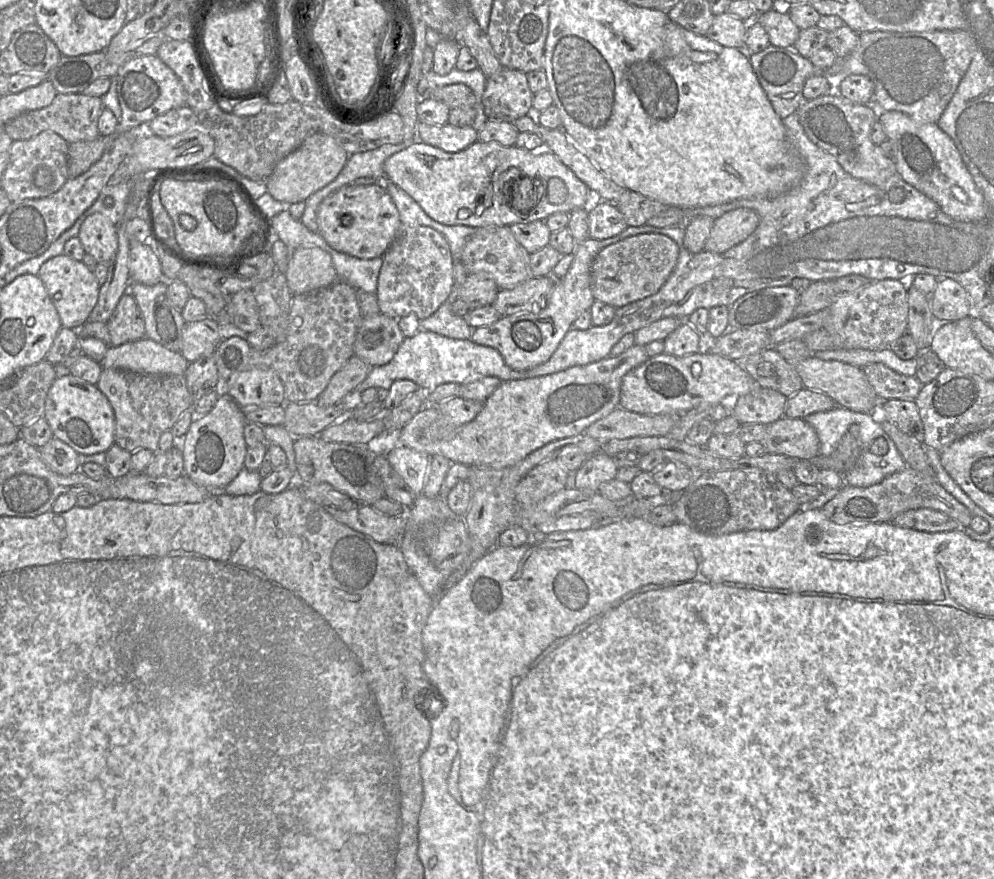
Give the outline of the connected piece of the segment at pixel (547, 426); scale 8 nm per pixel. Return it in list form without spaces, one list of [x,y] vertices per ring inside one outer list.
[[[633,345],[620,355],[609,355],[587,365],[573,366],[561,372],[530,379],[503,381],[484,401],[478,415],[471,422],[459,426],[456,429],[456,435],[449,440],[431,442],[423,437],[423,431],[441,416],[437,406],[425,405],[398,432],[398,445],[424,453],[429,457],[441,455],[451,463],[460,463],[470,467],[502,469],[513,466],[553,441],[584,433],[592,423],[619,407],[623,377],[648,358],[645,346]]]

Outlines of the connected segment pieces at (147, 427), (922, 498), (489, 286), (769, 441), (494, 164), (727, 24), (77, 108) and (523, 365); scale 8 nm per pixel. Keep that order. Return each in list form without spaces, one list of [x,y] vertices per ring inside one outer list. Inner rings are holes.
[[[102,368],[95,385],[106,396],[114,412],[114,444],[130,453],[138,449],[158,452],[161,434],[171,430],[184,411],[192,409],[183,375],[151,375],[128,369]]]
[[[910,467],[895,472],[880,483],[869,487],[845,485],[821,510],[832,522],[844,525],[891,522],[899,514],[919,508],[940,511],[958,521],[962,528],[969,527],[973,517],[962,503],[941,486],[934,475],[925,474]]]
[[[468,274],[464,283],[458,288],[457,297],[464,301],[471,310],[491,305],[499,288],[496,283],[484,274]]]
[[[783,416],[767,425],[760,443],[766,453],[809,460],[819,455],[819,438],[815,429],[802,418]]]
[[[420,140],[411,141],[404,150],[390,156],[384,163],[384,176],[410,195],[433,220],[445,225],[464,225],[473,228],[487,226],[511,226],[536,220],[545,221],[556,212],[570,213],[575,209],[588,208],[595,197],[587,185],[553,153],[532,154],[526,148],[502,146],[497,142],[476,141],[466,149],[449,153]],[[533,189],[533,206],[526,213],[512,208],[515,195],[522,190]]]
[[[726,12],[714,16],[705,36],[722,46],[744,49],[747,27],[748,23]]]
[[[57,93],[49,106],[24,112],[8,121],[3,127],[13,141],[30,139],[45,130],[57,133],[68,144],[78,141],[92,141],[100,136],[98,120],[104,108],[101,97],[87,96],[83,93]]]
[[[594,238],[577,243],[573,252],[574,259],[565,276],[556,280],[546,303],[536,311],[518,313],[501,317],[495,323],[473,329],[470,340],[478,345],[487,346],[497,350],[504,362],[517,371],[528,371],[545,363],[558,348],[566,333],[573,327],[576,318],[589,310],[595,301],[591,290],[591,266],[599,251],[599,241]]]

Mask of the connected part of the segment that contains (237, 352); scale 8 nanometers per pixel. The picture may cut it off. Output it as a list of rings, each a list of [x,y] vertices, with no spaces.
[[[343,281],[305,294],[294,294],[289,313],[287,336],[283,342],[275,343],[265,350],[256,350],[246,339],[233,336],[220,341],[214,351],[220,388],[225,392],[227,381],[241,371],[251,368],[274,370],[283,386],[286,403],[314,402],[327,387],[332,376],[354,355],[353,345],[362,321],[362,313],[356,297],[356,289]]]

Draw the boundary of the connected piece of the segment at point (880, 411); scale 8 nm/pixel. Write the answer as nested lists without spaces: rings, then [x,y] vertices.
[[[884,400],[870,414],[879,424],[887,420],[912,439],[923,443],[924,425],[915,401]]]

